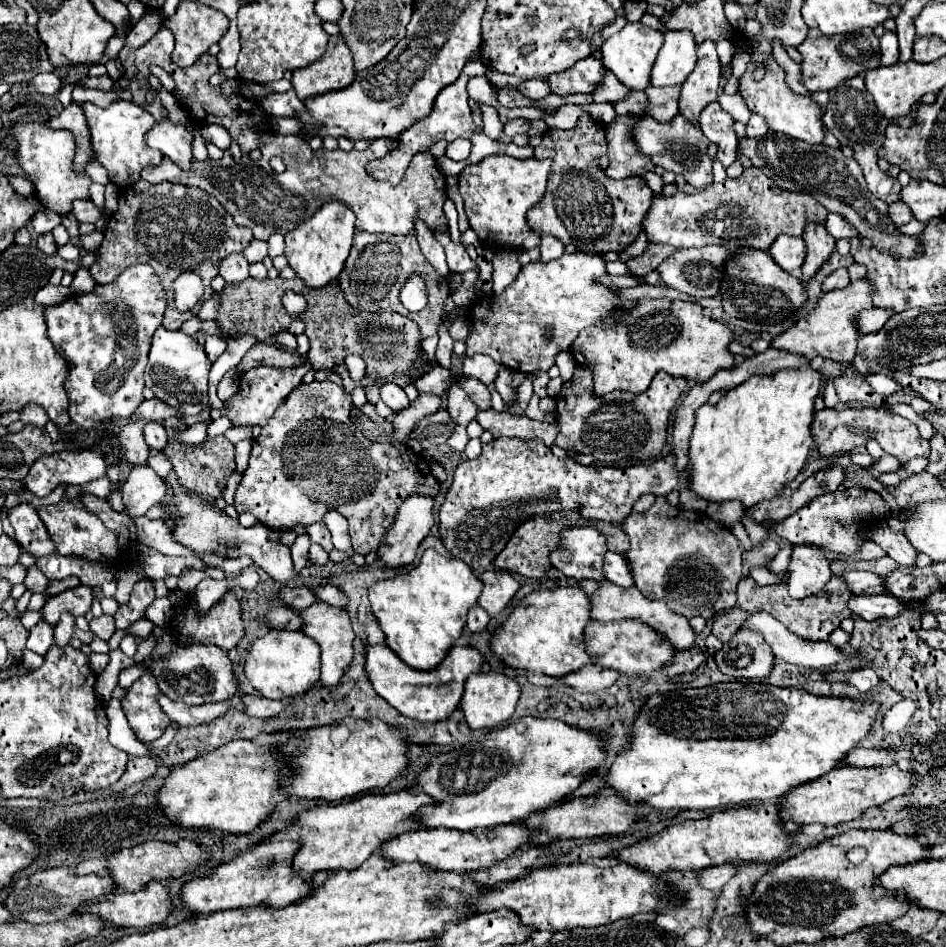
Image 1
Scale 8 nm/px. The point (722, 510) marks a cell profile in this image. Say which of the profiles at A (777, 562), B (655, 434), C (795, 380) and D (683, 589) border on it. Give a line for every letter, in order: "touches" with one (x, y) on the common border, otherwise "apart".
A: apart
B: apart
C: touches (729, 500)
D: touches (715, 521)

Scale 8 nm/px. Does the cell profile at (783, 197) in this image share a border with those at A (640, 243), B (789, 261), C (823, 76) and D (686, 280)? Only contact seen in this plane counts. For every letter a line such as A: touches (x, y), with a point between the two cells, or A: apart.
A: touches (646, 237)
B: touches (782, 235)
C: apart
D: touches (704, 246)

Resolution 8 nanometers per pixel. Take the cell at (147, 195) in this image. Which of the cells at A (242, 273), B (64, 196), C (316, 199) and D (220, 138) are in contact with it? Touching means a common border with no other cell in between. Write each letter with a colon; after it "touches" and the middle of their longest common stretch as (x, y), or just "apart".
A: touches (225, 258)
B: apart
C: touches (208, 194)
D: apart

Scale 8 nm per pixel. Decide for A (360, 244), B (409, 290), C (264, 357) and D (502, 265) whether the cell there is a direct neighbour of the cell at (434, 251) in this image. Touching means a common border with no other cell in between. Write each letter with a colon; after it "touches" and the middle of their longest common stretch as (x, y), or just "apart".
A: touches (426, 258)
B: apart
C: apart
D: apart

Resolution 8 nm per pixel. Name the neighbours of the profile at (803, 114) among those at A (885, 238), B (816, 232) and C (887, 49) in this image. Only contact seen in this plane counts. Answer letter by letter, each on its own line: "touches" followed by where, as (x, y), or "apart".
A: touches (794, 138)
B: apart
C: apart

